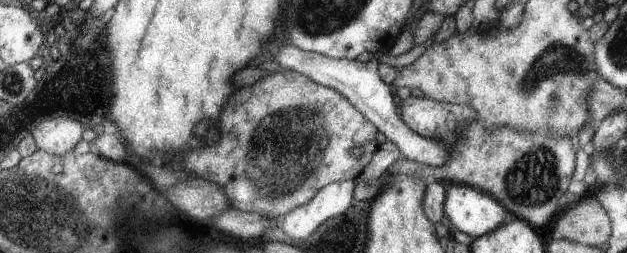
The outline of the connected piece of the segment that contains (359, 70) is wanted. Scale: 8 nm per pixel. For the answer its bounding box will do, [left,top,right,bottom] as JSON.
[276,45,450,166]

